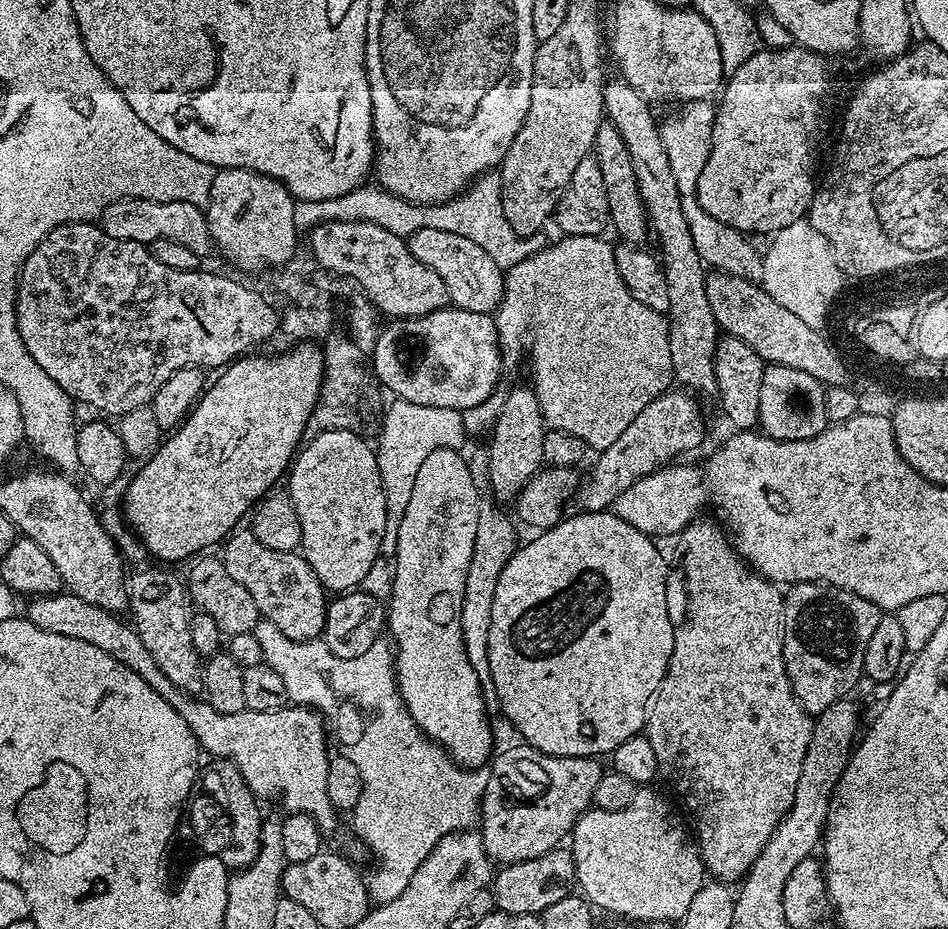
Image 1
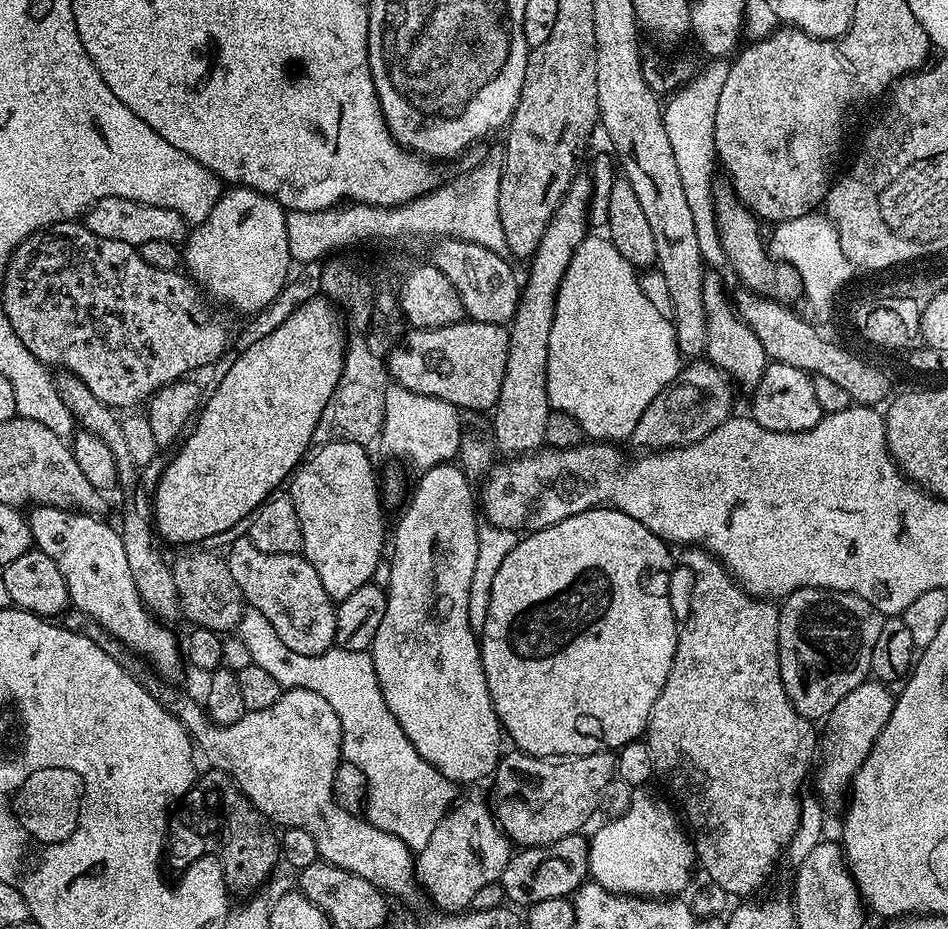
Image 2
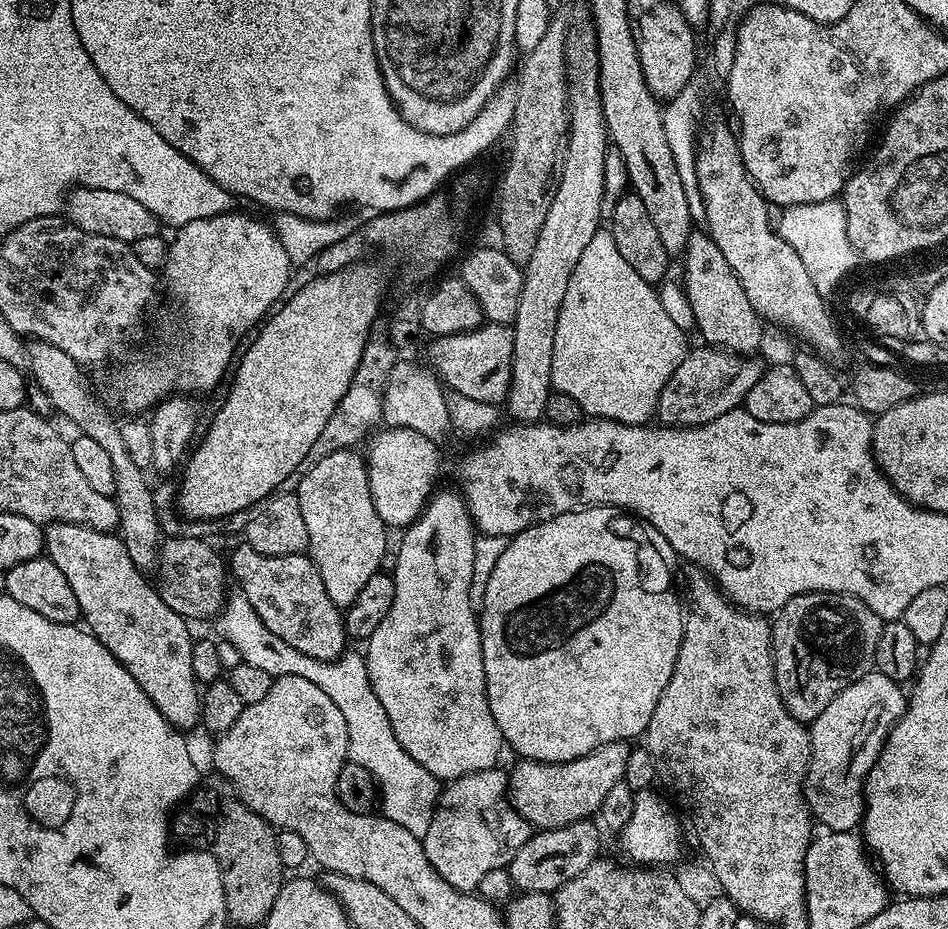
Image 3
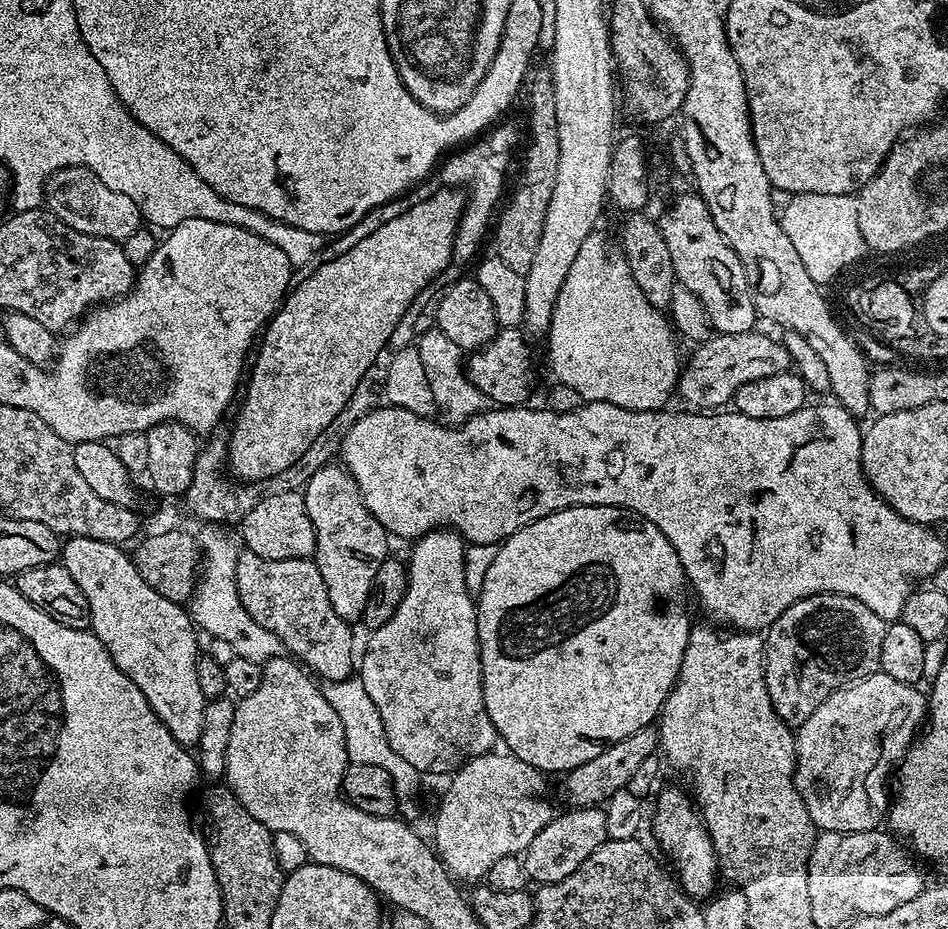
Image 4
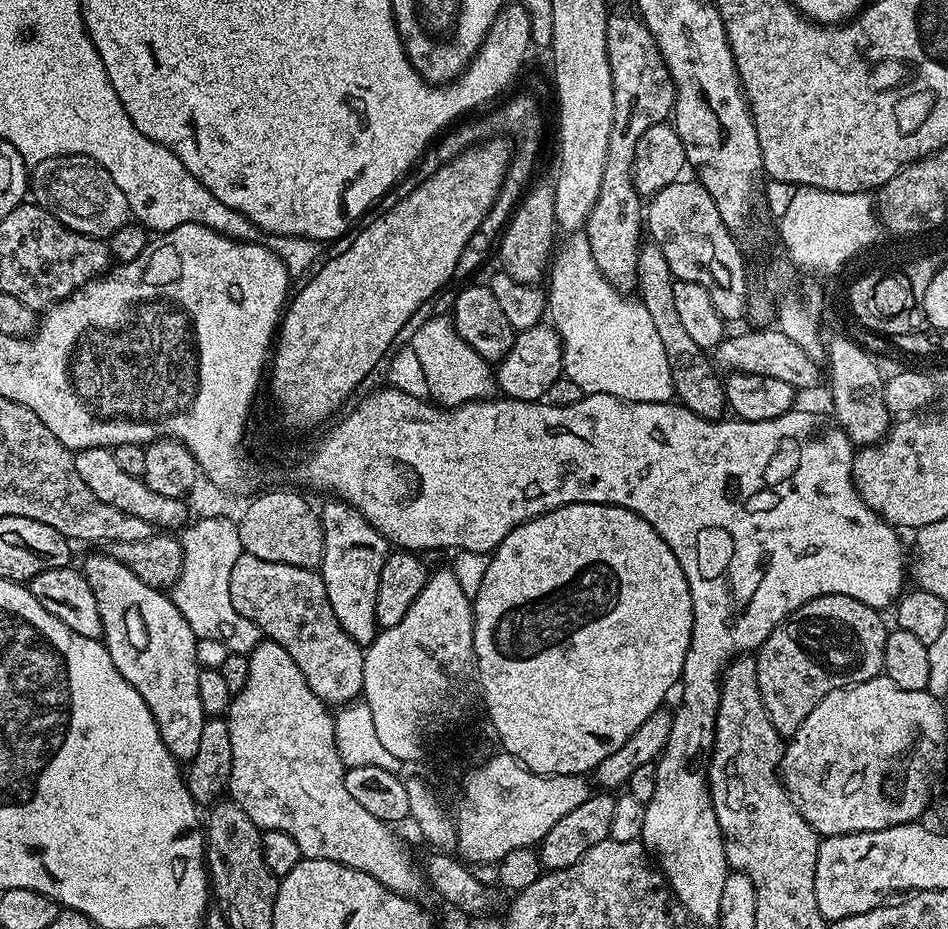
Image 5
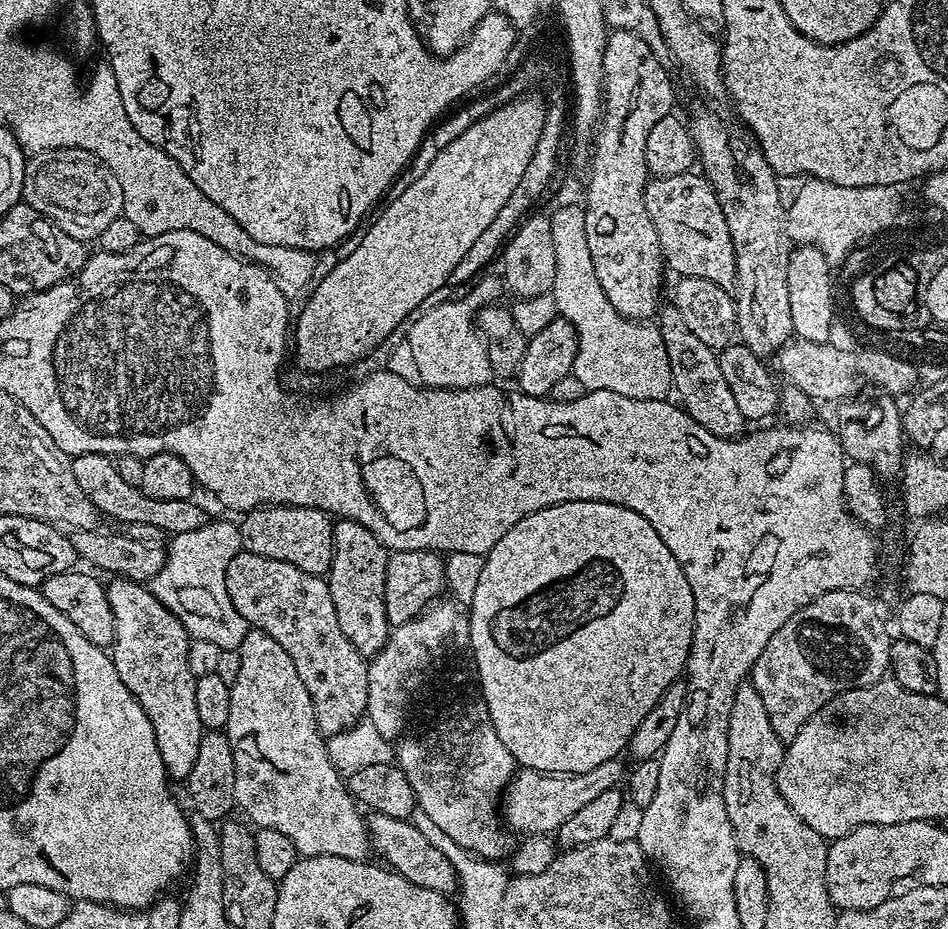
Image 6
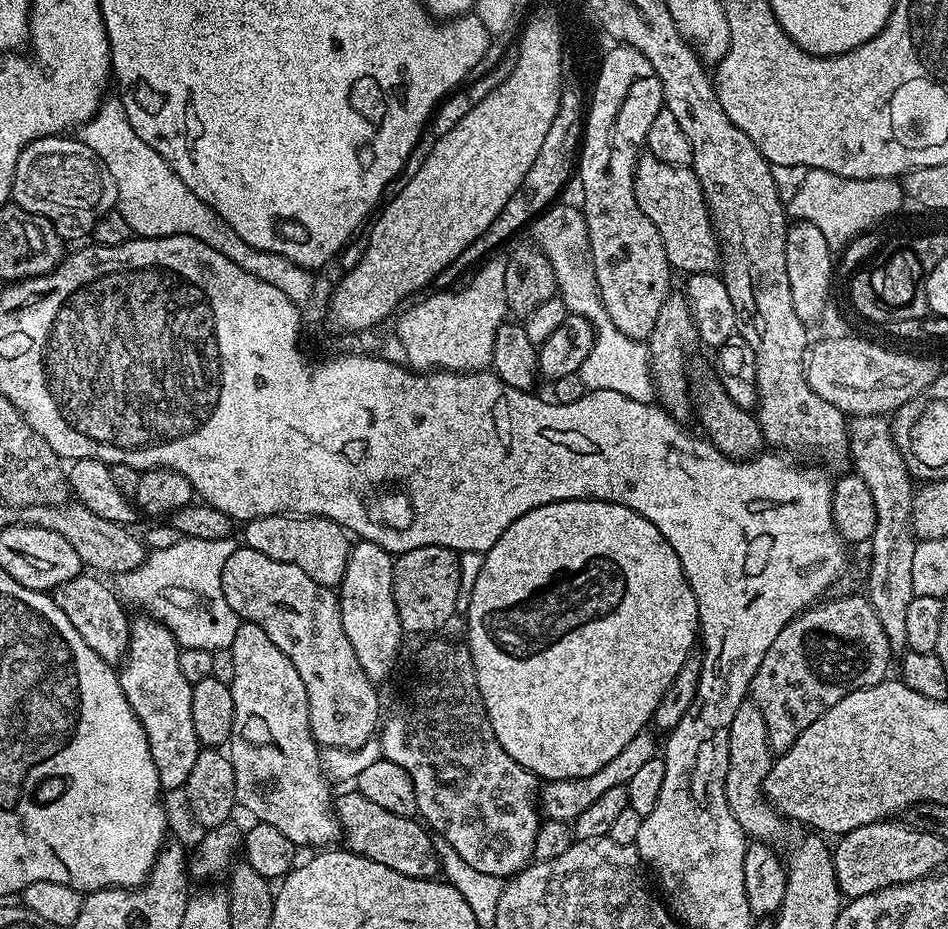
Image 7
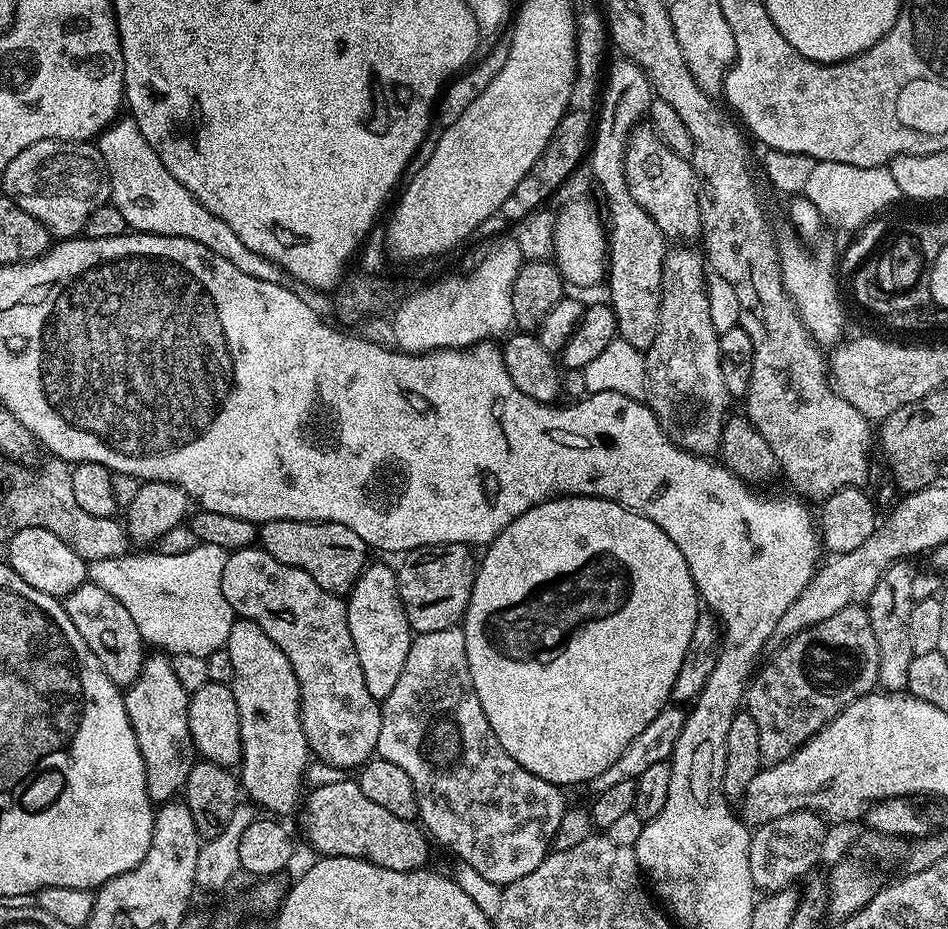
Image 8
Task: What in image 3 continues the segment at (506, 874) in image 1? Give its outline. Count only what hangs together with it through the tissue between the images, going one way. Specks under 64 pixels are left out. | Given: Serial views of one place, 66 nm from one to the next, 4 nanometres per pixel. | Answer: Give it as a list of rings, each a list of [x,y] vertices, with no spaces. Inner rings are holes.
[[[591,819],[579,820],[561,828],[546,828],[529,835],[526,843],[512,853],[512,861],[507,866],[513,889],[517,893],[555,894],[559,888],[566,886],[566,882],[578,878],[578,874],[582,874],[582,870],[586,870],[601,855],[602,832],[592,823]]]

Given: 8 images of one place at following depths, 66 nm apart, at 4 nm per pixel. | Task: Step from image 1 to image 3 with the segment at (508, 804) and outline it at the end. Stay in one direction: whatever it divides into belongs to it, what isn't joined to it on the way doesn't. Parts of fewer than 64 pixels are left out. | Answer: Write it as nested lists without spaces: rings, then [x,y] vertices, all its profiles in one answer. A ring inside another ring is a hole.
[[[619,740],[606,746],[598,746],[598,750],[582,758],[561,764],[517,759],[517,764],[510,768],[510,803],[517,814],[536,830],[561,828],[579,820],[595,817],[606,794],[623,781],[632,751],[625,741]]]

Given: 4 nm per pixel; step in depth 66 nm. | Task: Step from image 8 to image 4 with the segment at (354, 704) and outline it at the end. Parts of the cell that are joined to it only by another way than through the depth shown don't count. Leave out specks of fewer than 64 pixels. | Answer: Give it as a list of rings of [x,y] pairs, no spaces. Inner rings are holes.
[[[242,550],[238,554],[238,566],[236,567],[236,585],[238,586],[238,598],[242,602],[242,606],[246,606],[246,614],[250,614],[250,618],[254,618],[254,622],[258,622],[258,626],[262,626],[266,630],[270,630],[270,634],[274,634],[284,644],[284,652],[291,654],[313,677],[319,678],[324,682],[335,682],[337,680],[347,680],[354,672],[354,656],[352,660],[352,632],[349,621],[343,620],[334,610],[334,606],[330,606],[330,594],[326,594],[326,582],[322,582],[322,574],[318,570],[315,559],[306,560],[267,560],[266,558],[258,558],[258,554]]]

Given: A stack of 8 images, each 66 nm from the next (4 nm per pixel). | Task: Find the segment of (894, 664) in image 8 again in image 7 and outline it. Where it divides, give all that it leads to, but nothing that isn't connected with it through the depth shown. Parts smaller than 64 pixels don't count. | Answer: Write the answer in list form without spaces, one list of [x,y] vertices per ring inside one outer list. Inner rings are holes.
[[[887,415],[853,416],[848,420],[848,455],[850,464],[856,467],[853,468],[855,475],[860,476],[862,482],[866,482],[866,487],[870,489],[870,498],[874,498],[876,525],[870,541],[872,565],[868,568],[868,589],[866,589],[866,595],[874,606],[874,614],[878,614],[878,622],[882,624],[882,630],[886,632],[889,647],[893,650],[904,650],[908,648],[908,643],[906,642],[906,606],[913,598],[911,570],[917,543],[912,531],[911,518],[914,477],[908,473],[906,462],[902,458],[898,446],[892,440],[892,426]]]

